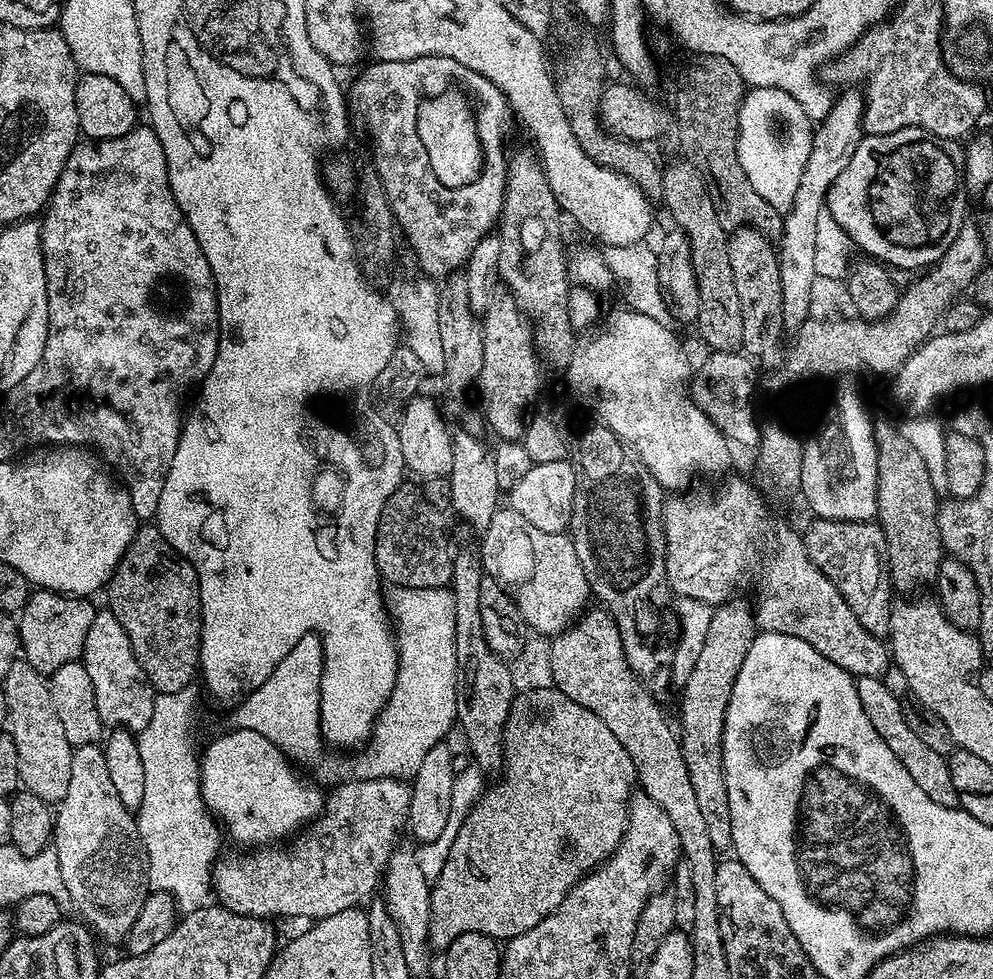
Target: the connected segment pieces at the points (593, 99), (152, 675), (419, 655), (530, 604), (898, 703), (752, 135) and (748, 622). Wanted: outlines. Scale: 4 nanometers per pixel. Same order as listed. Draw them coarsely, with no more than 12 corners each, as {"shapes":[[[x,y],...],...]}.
{"shapes":[[[572,28],[554,64],[563,123],[598,166],[659,197],[647,147],[600,125],[604,56]],[[137,527],[112,571],[153,689],[200,666],[200,587],[159,528]],[[393,587],[400,665],[333,781],[411,781],[457,723],[451,587]],[[512,507],[483,529],[483,571],[521,621],[551,638],[580,619],[590,585],[571,535]],[[857,676],[876,739],[932,804],[957,807],[947,759],[906,726],[881,677]],[[748,88],[738,158],[750,186],[788,212],[813,121],[781,88]],[[740,598],[719,605],[682,685],[678,739],[710,842],[732,843],[720,743],[758,635]]]}

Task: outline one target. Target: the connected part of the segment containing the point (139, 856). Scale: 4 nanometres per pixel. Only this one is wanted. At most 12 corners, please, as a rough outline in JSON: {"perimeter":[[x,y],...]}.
{"perimeter":[[100,744],[54,812],[67,899],[108,940],[138,922],[146,857]]}

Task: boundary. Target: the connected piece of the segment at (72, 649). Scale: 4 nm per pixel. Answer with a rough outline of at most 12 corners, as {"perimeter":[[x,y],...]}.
{"perimeter":[[33,591],[18,616],[23,659],[45,674],[83,657],[88,598]]}

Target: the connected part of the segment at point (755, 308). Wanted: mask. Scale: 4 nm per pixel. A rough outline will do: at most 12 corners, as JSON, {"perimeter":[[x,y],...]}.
{"perimeter":[[729,235],[743,351],[784,363],[781,270],[769,237]]}

